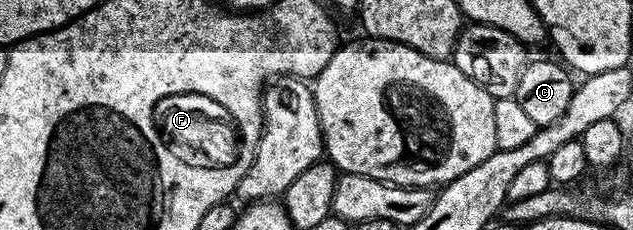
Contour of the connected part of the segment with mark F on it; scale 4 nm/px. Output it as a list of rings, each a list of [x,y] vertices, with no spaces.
[[[168,94],[159,97],[149,111],[149,123],[153,125],[154,134],[158,139],[164,140],[168,148],[176,148],[176,156],[180,160],[192,160],[192,164],[224,164],[224,168],[216,168],[216,172],[228,172],[236,168],[236,164],[244,164],[244,128],[240,120],[234,118],[234,122],[226,124],[214,124],[214,120],[208,120],[208,114],[204,114],[204,99],[206,94]]]

